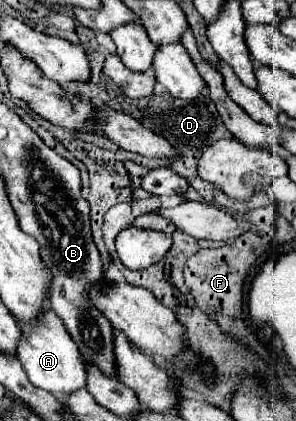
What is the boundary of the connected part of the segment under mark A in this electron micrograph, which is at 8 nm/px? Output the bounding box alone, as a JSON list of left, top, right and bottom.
[19,311,87,399]

